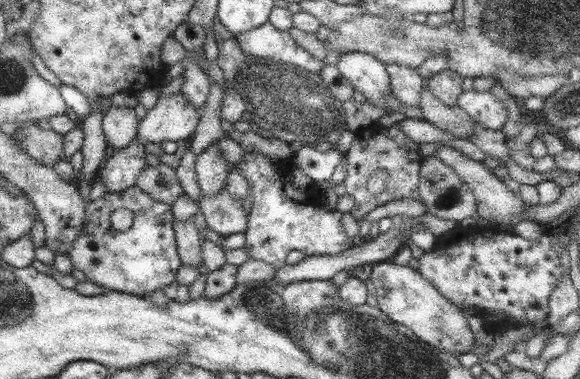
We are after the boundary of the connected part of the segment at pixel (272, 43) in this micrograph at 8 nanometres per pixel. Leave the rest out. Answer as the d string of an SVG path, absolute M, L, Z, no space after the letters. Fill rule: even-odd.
M269 21L235 36L235 40L243 52L253 57L286 62L318 75L323 66L322 61L299 47L287 31L277 30Z

